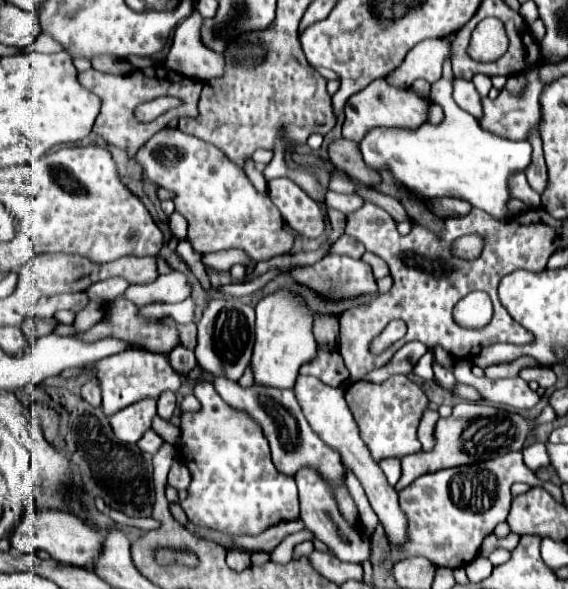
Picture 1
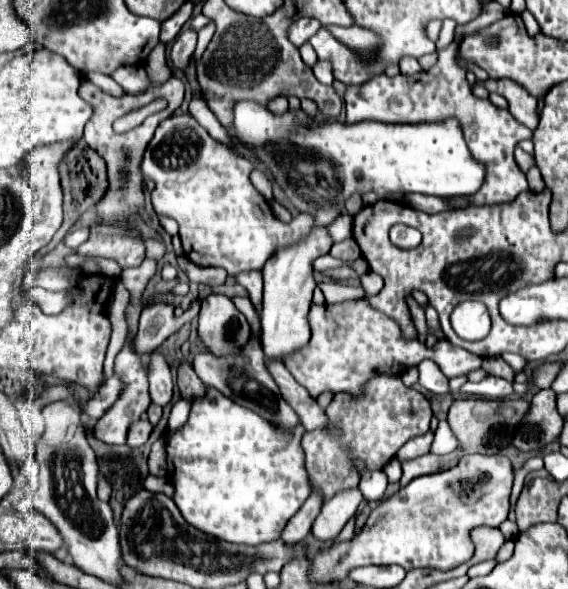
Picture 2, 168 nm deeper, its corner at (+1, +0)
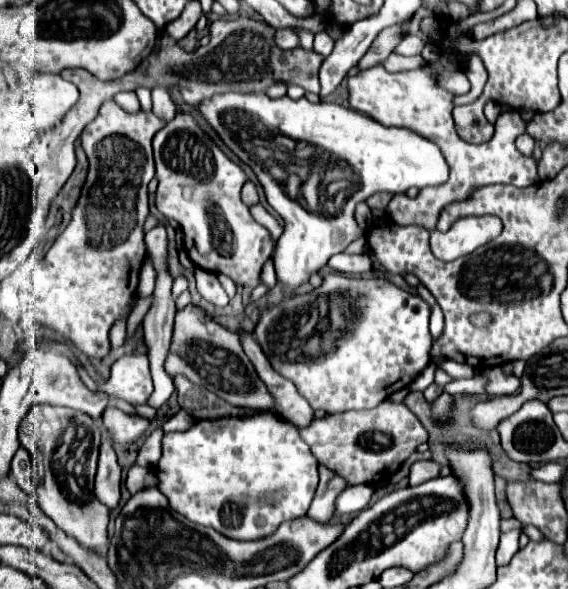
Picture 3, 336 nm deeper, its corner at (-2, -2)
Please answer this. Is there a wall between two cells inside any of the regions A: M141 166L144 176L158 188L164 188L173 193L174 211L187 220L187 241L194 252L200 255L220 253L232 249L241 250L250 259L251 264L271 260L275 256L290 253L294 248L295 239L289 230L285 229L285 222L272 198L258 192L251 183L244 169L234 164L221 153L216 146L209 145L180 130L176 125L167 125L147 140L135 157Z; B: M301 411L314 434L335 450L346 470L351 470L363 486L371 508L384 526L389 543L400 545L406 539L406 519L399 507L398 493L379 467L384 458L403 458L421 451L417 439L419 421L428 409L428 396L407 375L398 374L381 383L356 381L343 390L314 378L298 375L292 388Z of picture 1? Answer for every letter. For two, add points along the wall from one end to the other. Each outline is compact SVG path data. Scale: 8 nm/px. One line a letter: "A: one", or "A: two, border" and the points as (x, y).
A: one
B: two, border (344, 390), (343, 397), (349, 413), (358, 426), (360, 438), (378, 463)

